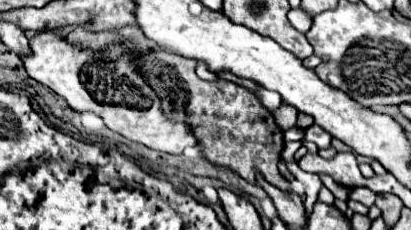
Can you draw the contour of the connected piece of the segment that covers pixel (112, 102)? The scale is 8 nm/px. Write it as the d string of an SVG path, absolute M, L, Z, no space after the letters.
M52 31L38 33L30 39L30 47L34 55L22 57L28 75L64 97L74 111L92 111L100 115L112 131L156 151L178 155L188 145L196 145L196 137L184 123L172 123L162 115L156 93L140 75L136 75L134 65L106 65L110 63L106 51L100 51L100 55L84 51L78 45L66 43Z

